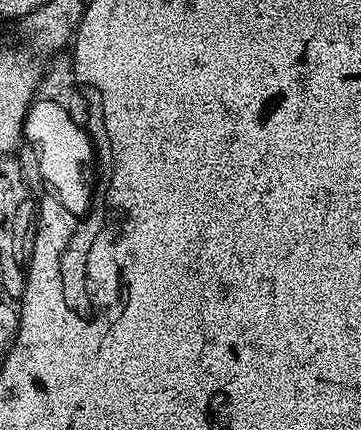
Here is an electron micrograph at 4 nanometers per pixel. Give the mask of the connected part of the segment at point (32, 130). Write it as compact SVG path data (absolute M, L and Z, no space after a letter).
M49 100L32 101L23 123L24 141L30 143L39 162L39 176L53 189L60 209L71 216L83 217L90 211L93 188L89 178L89 166L94 163L94 145L90 135L80 128L68 110Z

